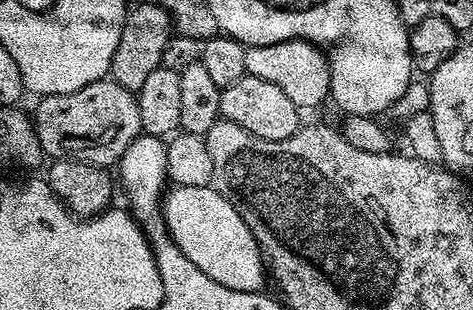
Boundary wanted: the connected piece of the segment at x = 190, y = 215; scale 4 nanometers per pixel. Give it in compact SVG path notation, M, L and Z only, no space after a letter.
M213 186L169 189L163 197L163 214L175 244L206 276L233 291L260 292L265 287L266 262L257 240L238 209Z

